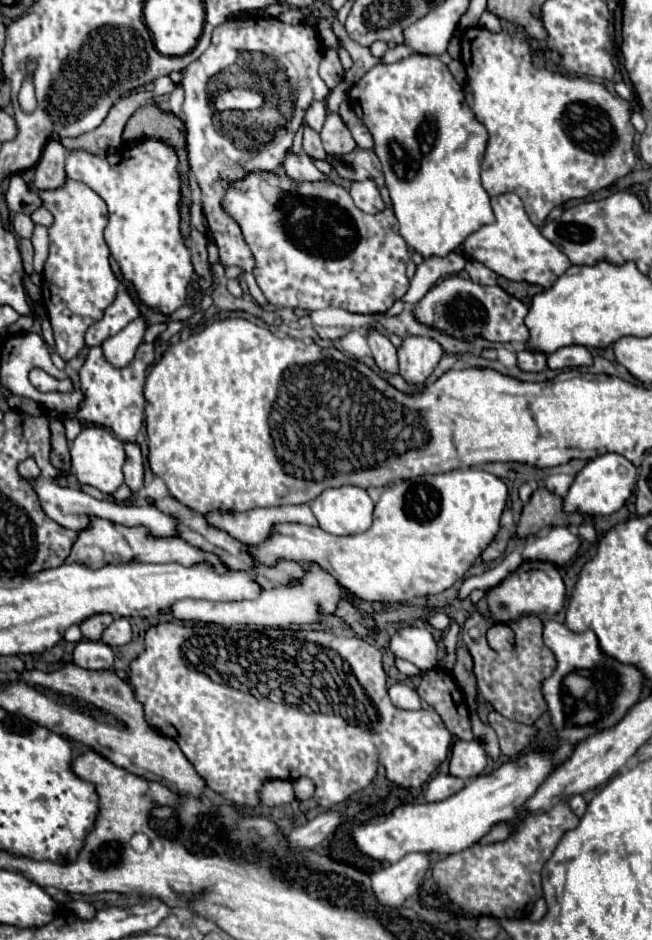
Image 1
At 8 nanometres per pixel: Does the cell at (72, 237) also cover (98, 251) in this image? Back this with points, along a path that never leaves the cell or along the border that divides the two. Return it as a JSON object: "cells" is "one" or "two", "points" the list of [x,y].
{"cells":"one","points":[[95,251]]}

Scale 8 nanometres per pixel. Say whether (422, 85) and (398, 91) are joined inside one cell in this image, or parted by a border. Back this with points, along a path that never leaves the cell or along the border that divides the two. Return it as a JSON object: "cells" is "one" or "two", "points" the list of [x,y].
{"cells":"one","points":[[406,69]]}

